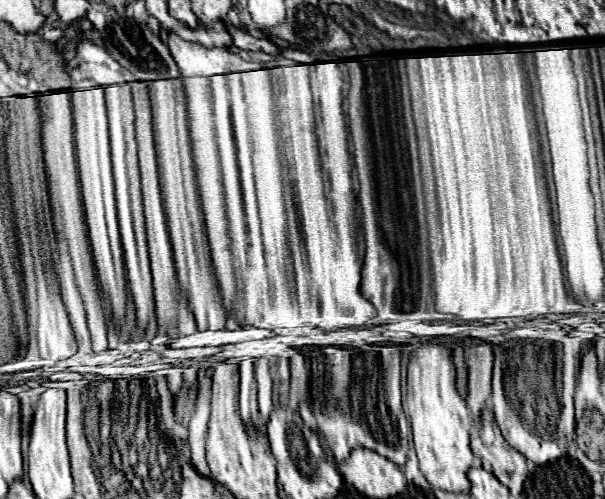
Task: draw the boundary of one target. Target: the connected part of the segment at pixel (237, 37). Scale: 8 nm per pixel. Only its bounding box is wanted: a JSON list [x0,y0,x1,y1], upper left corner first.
[228,26,278,54]

